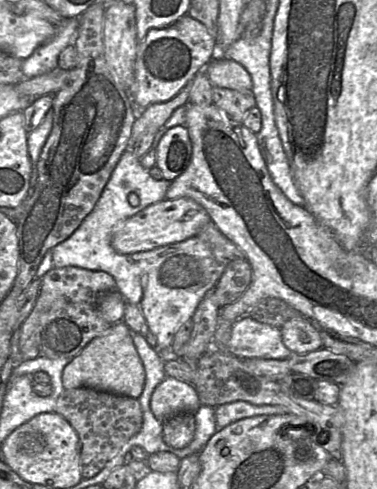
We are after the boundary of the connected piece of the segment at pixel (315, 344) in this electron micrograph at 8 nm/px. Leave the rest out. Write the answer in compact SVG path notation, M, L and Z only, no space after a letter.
M304 316L289 319L279 329L283 344L292 353L306 354L323 347L319 332Z

